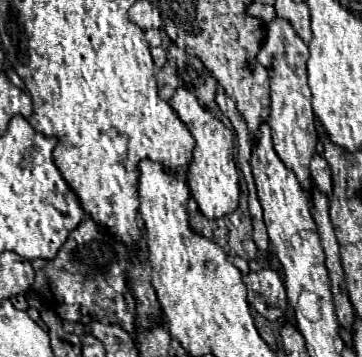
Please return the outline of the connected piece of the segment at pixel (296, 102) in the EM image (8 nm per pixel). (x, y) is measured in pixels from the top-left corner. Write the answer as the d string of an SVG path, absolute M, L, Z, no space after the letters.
M273 19L269 23L269 31L261 51L257 53L257 61L265 67L271 67L271 115L269 127L273 133L273 147L279 159L291 169L301 185L301 189L311 197L311 177L309 177L309 161L315 153L317 145L317 129L315 129L315 115L311 107L311 91L307 85L307 69L305 61L309 59L307 45L297 37L289 21Z

